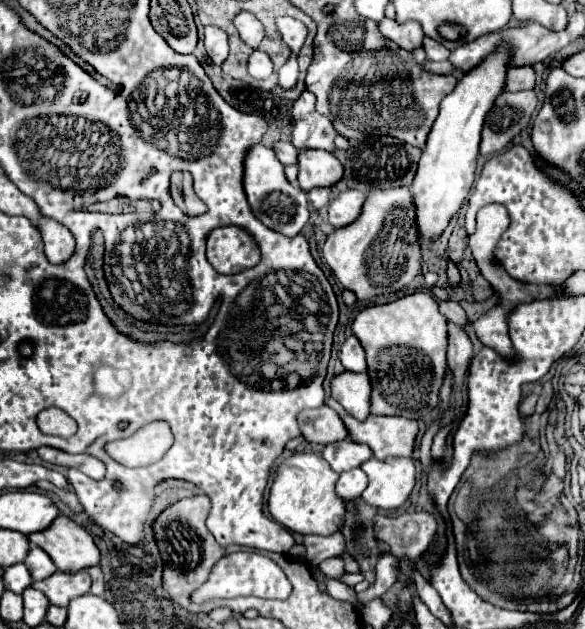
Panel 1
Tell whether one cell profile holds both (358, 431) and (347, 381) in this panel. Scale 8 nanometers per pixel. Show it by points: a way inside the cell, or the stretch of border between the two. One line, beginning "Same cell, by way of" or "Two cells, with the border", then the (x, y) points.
Two cells, with the border (331, 397), (336, 402), (339, 402), (346, 409), (346, 412), (351, 414), (356, 420), (364, 421), (371, 413)

